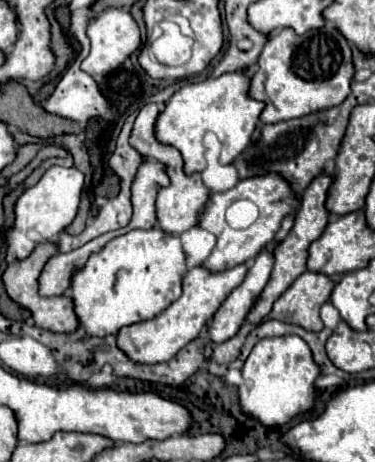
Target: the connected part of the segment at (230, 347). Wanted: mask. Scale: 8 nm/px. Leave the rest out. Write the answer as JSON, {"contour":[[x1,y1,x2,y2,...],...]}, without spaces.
{"contour":[[245,323,245,325,239,329,239,333,237,333,235,337,231,337,231,339,225,341,225,343,215,345,211,359,213,359,215,363,219,363,219,365,227,365,227,363,235,361,235,359,239,357,239,353,241,353,241,347,243,347,245,337,249,335,249,329,251,329,249,323]]}

